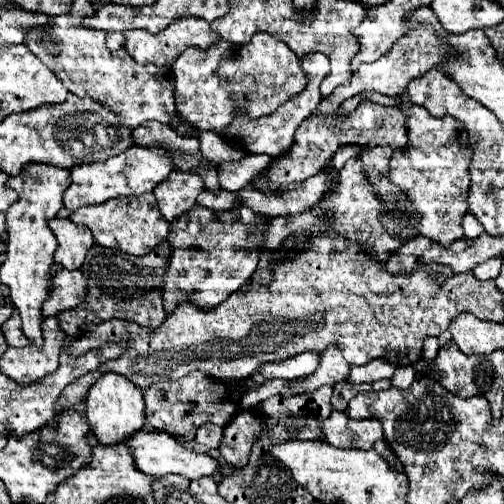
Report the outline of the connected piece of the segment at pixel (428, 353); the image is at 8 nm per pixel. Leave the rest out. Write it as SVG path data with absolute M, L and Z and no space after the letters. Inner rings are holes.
M426 337L426 339L424 339L422 357L428 361L428 359L434 359L436 353L438 353L438 337Z

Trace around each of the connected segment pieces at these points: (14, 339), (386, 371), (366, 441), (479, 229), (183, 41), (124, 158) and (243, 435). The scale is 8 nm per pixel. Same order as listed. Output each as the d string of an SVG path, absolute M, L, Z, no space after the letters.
M14 308L14 312L8 321L2 325L4 337L6 337L6 341L8 341L10 345L14 345L14 347L24 347L24 345L28 345L28 343L30 343L28 337L24 337L21 328L18 330L19 328L15 327L21 327L19 312L16 308Z
M374 359L362 367L354 367L352 365L352 373L348 377L350 383L374 383L378 379L384 377L392 377L396 371L396 365L392 365L390 361L384 359Z
M376 419L360 421L360 449L372 449L378 439L382 439L382 425Z
M466 213L466 215L464 215L464 237L466 237L466 239L474 239L474 237L478 237L480 233L484 233L484 227L472 217L472 213Z
M184 17L168 25L168 29L162 29L160 33L148 33L146 29L132 29L132 31L122 31L124 33L124 49L136 63L152 63L156 67L172 67L176 57L188 47L208 47L212 45L218 35L212 31L208 21L202 21L200 17Z
M132 145L128 147L128 151L122 151L106 161L100 163L88 163L88 165L80 165L80 167L72 167L70 169L70 187L64 191L64 207L74 211L82 205L98 205L104 203L108 199L116 199L116 197L128 197L128 195L144 195L144 193L152 193L152 189L162 183L172 171L174 171L174 157L176 153L172 153L168 147L140 147L140 145Z
M240 411L224 427L224 437L220 441L220 455L232 467L244 467L250 459L250 449L258 439L262 427L260 419L250 411Z

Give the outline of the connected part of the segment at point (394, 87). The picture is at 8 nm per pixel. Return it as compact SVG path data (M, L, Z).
M424 25L424 27L420 27L420 29L414 29L414 31L410 31L408 35L404 35L400 41L396 41L396 43L392 45L392 49L390 49L388 53L384 53L380 59L376 59L374 63L362 63L348 83L336 87L332 95L324 97L324 99L318 103L314 115L318 115L318 117L330 117L344 99L354 97L354 95L364 93L364 91L378 91L378 93L394 95L394 97L396 97L398 93L402 93L402 91L406 89L408 81L412 81L412 79L420 77L422 73L434 69L434 67L440 65L448 55L450 55L450 47L446 45L446 41L440 41L440 37L436 37L436 33L434 33L432 27Z

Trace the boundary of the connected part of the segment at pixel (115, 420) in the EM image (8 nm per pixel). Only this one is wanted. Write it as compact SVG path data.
M108 371L90 387L86 397L86 415L88 415L90 429L96 433L102 445L120 443L124 441L124 437L130 437L136 429L142 429L144 425L142 391L138 385L134 385L126 377Z

